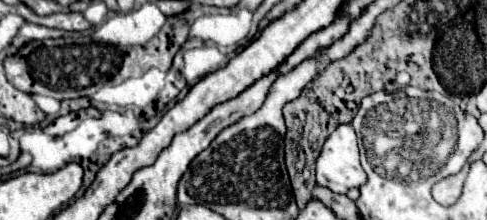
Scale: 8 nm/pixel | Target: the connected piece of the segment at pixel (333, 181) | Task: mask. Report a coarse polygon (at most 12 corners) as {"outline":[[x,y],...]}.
{"outline":[[351,125],[327,137],[317,185],[347,193],[367,181]]}

